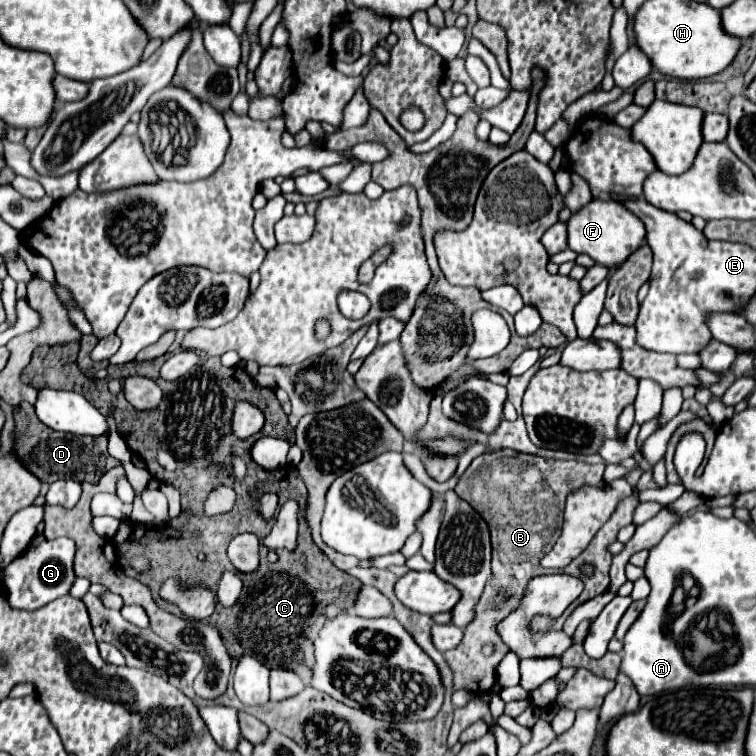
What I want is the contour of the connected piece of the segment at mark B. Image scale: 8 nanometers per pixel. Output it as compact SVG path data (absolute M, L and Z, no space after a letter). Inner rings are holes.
M496 450L474 458L468 470L460 476L454 492L484 516L492 532L492 580L488 582L480 604L476 604L476 620L472 620L468 630L464 630L464 640L456 650L444 654L454 670L454 688L482 694L494 686L496 666L506 652L504 642L494 632L494 624L510 614L518 604L528 578L544 574L540 558L560 536L568 488L578 488L580 484L602 486L602 470L602 464L592 466L574 460L530 456L516 450ZM484 644L492 644L494 652L490 656L484 656Z

